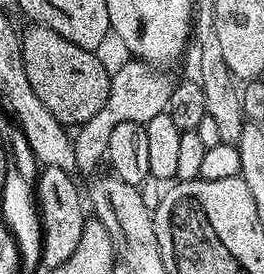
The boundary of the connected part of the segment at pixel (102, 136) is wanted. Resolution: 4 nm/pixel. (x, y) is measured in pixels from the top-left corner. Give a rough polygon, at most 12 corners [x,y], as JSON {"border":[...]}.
{"border":[[127,59],[109,99],[74,130],[75,169],[104,164],[120,123],[146,125],[167,111],[173,81]]}

